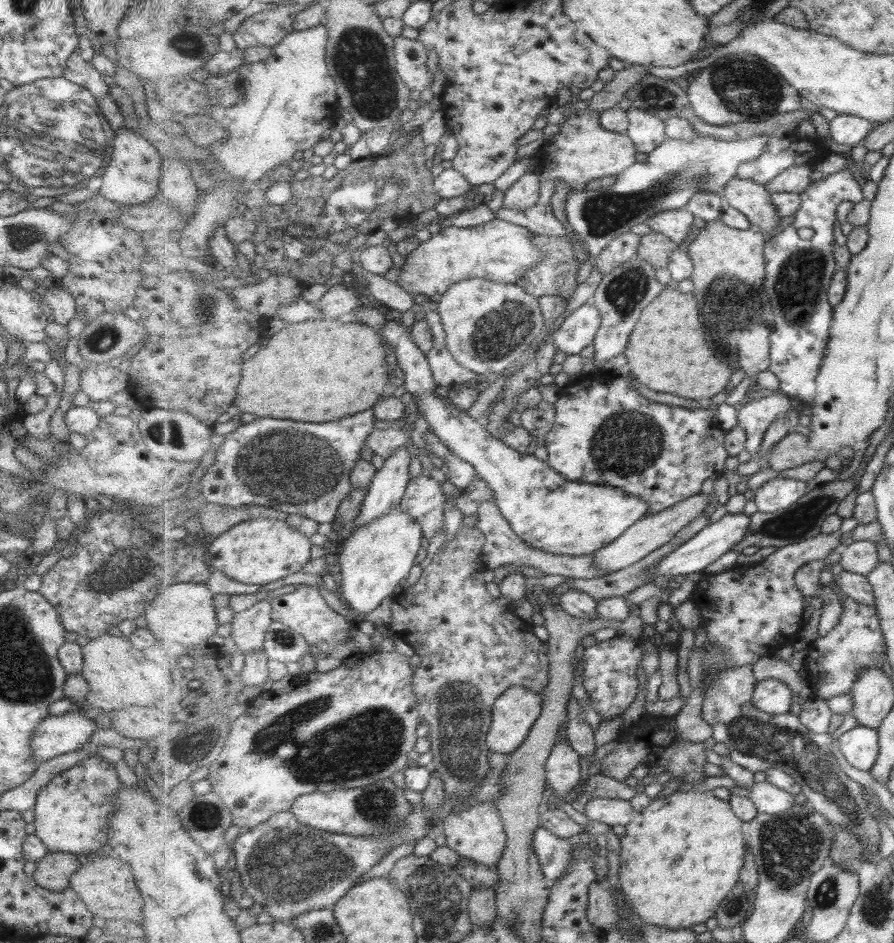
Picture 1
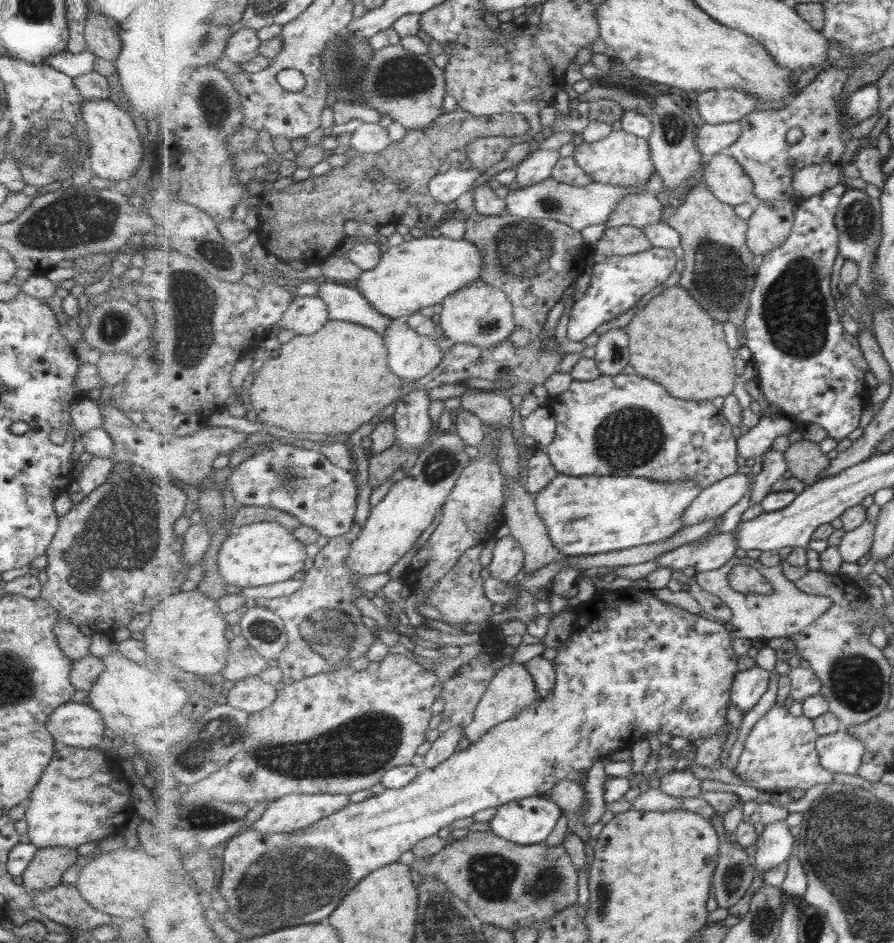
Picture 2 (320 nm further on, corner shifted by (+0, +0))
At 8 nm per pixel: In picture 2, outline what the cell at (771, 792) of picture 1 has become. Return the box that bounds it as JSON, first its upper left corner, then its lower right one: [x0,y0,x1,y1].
[755,820,795,872]

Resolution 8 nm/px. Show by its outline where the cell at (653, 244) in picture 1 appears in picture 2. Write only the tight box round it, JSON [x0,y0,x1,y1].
[595,225,652,259]

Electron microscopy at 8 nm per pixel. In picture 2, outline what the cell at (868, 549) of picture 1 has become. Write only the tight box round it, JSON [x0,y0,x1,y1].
[839,520,875,563]

